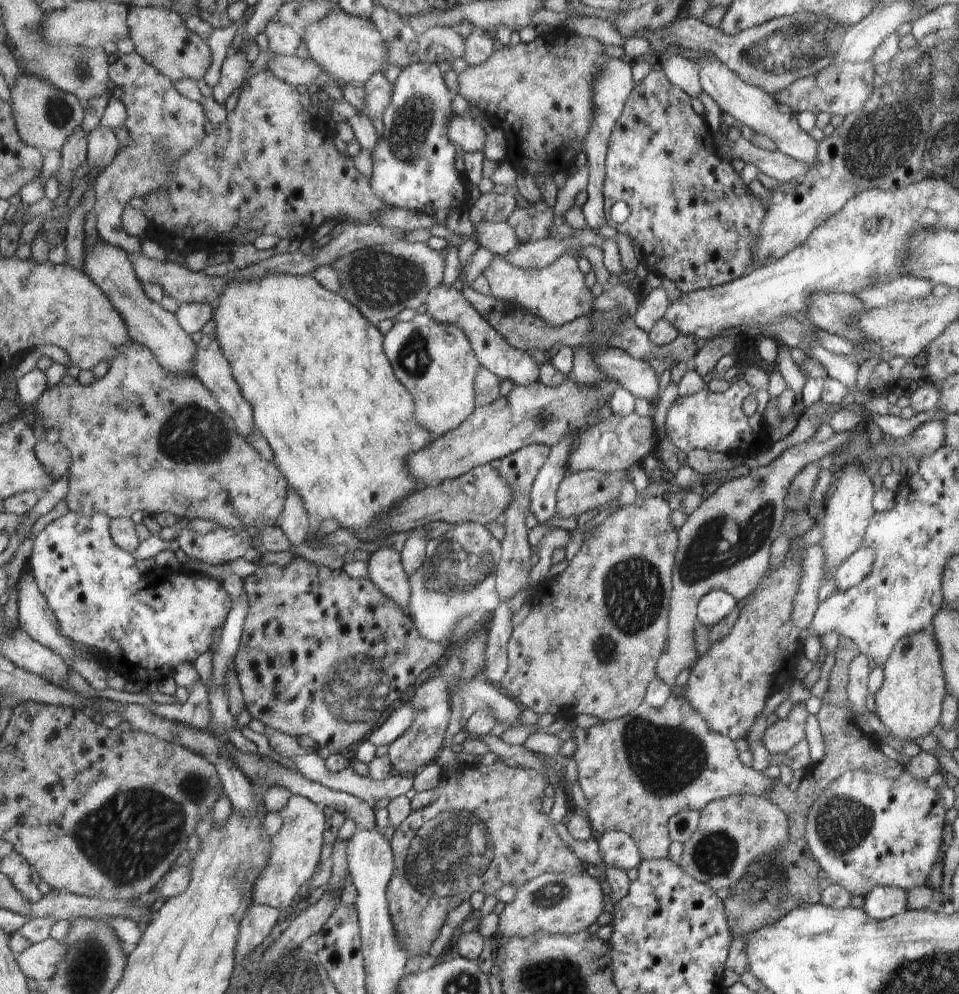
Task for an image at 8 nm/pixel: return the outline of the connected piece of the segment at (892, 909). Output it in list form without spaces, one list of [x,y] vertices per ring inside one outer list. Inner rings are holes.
[[[893,886],[876,887],[865,896],[862,909],[876,920],[889,919],[908,909],[907,892]]]

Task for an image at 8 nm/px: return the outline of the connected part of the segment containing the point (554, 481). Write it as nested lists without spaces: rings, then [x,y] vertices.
[[[578,431],[569,433],[550,449],[546,462],[538,471],[531,486],[529,512],[532,512],[539,525],[544,525],[556,514],[557,490],[566,476],[567,456],[571,440]]]

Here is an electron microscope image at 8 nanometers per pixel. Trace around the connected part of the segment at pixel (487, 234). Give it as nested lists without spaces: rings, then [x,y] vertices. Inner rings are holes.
[[[482,221],[477,224],[473,238],[479,246],[490,250],[494,255],[505,255],[522,243],[518,242],[515,230],[506,222]]]

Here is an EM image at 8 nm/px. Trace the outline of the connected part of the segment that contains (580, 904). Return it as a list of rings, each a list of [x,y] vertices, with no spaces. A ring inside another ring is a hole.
[[[587,872],[571,875],[568,873],[544,873],[532,879],[520,887],[515,894],[511,904],[506,904],[504,911],[499,914],[499,925],[497,932],[504,936],[527,937],[536,934],[538,931],[552,933],[553,935],[569,935],[580,931],[586,931],[588,926],[596,922],[596,918],[604,910],[604,898],[602,898],[602,886],[598,880],[594,880]]]

